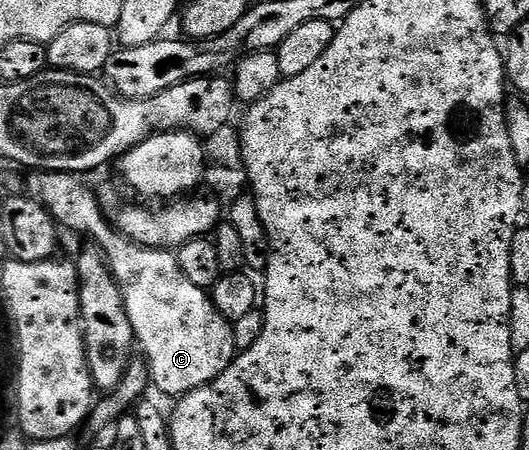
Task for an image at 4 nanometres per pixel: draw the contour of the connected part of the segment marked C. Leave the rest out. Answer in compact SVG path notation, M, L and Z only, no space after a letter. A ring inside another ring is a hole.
M32 172L27 175L26 190L35 198L61 227L69 226L76 234L88 238L89 243L104 256L108 263L108 271L114 276L118 288L122 292L122 300L126 308L126 316L130 316L132 336L135 345L142 353L143 361L148 364L148 376L153 387L156 386L164 394L183 396L210 384L236 357L236 334L233 323L225 320L214 308L209 291L198 288L198 284L190 284L186 276L178 268L178 260L172 250L155 250L153 246L140 246L120 233L111 221L104 219L105 207L96 198L91 188L84 183L83 177L67 172Z

